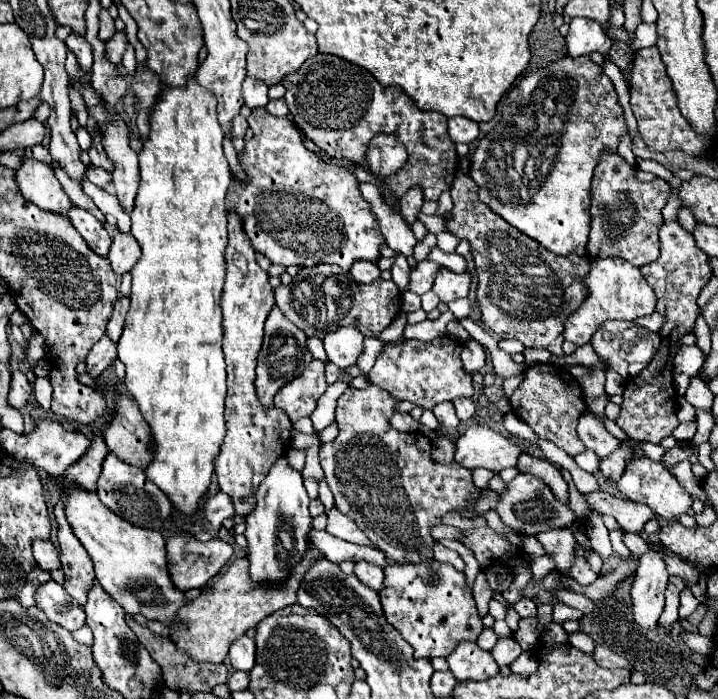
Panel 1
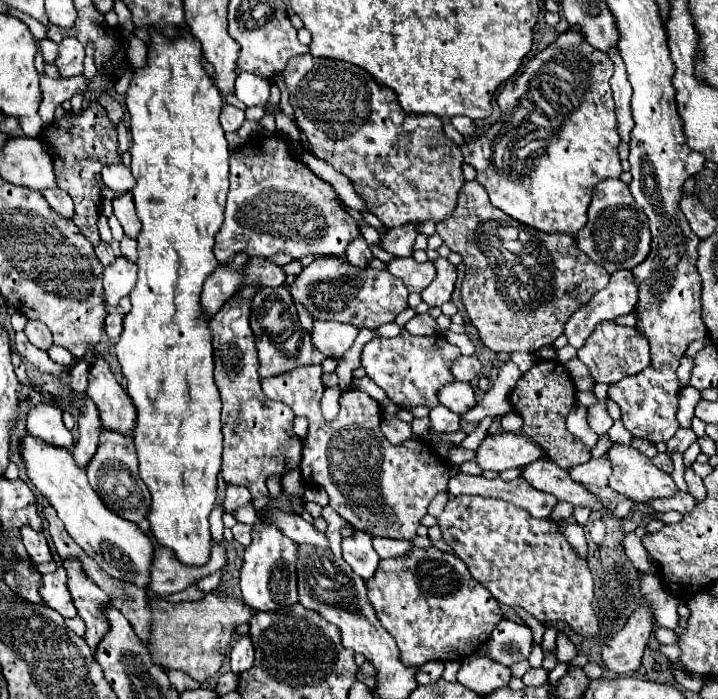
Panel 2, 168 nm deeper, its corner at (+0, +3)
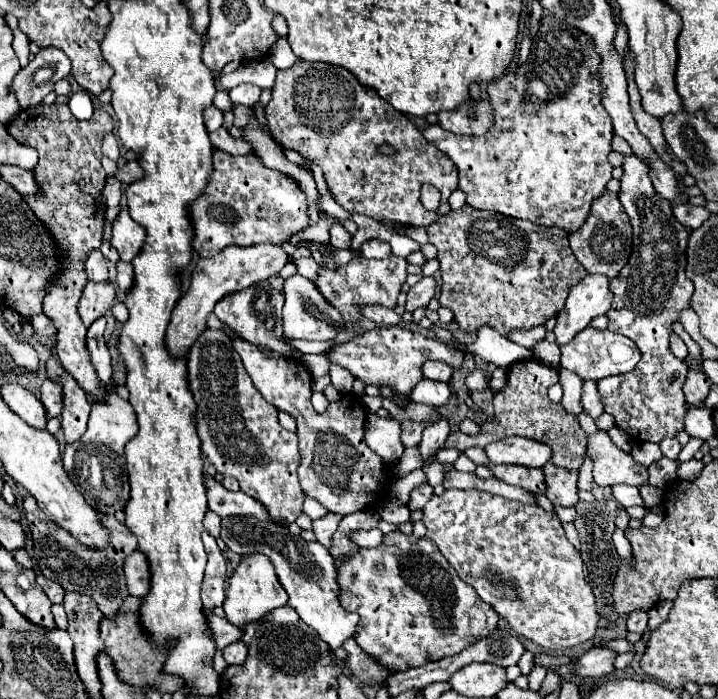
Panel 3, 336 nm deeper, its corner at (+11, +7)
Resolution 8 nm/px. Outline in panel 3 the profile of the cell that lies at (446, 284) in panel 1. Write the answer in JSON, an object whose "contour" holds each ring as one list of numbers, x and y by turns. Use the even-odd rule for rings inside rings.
{"contour":[[421,278,415,286,409,288,405,310,413,312,417,308,423,308,429,304,433,296,435,296,435,278]]}

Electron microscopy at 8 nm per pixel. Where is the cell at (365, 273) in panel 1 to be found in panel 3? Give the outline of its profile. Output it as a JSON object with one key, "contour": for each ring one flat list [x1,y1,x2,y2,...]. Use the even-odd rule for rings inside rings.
{"contour":[[333,224,329,228,329,242,335,246,335,248,349,248,351,244,351,234,341,226,341,224]]}

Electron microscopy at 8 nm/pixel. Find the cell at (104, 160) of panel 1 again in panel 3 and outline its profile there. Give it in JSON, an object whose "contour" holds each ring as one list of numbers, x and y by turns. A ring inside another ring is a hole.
{"contour":[[39,104,33,106,29,110,21,110,13,122,7,124,7,132,25,146,31,146,37,150,39,154,39,162,33,170,33,176,37,178,37,186,41,186,41,194,37,194,37,198,25,198,25,202,29,202,29,208,37,214,37,220,41,220,43,226,49,226,49,234,53,234,53,242,57,242,57,246,61,246,61,272,57,274,57,278,53,278,53,282,49,282,49,286,45,286,45,304,43,304,43,312,51,318,55,330,57,330,57,356,63,362,63,368,79,382,79,386,93,396,93,400,105,396,103,384,97,380,97,374,91,366,89,360,89,350,85,346,85,324,81,322,79,314,77,314,77,302,81,298,81,292,85,288,87,282,87,274,85,274,85,258,91,250,99,250,101,240,103,240,103,224,105,224,105,202,103,202,103,188,105,188,105,180,107,174,101,166,101,144,105,134,113,132,113,118,97,108,93,110,93,116,85,122,77,120,67,104]]}

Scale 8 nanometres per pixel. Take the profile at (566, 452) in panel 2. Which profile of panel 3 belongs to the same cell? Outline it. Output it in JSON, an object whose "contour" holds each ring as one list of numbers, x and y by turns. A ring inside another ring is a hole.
{"contour":[[523,360,523,362,511,364,507,368,507,386,495,392,495,398,493,398,493,408,495,408,493,420,483,424,477,436,465,436,463,432,449,434,442,449,457,448,463,452,471,446,485,448,489,442,497,442,509,436,523,436,523,438,533,438,537,442,551,446,553,448,551,462,555,466,561,466,571,472,579,472,585,458,587,434,579,426,577,416,569,414,561,404,555,404,549,400,547,390,549,386,557,384,557,380,559,380,557,370,541,364,539,360]]}

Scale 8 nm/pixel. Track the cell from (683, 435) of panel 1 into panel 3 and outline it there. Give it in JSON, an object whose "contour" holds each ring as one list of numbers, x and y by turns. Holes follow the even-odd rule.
{"contour":[[665,438,665,442,661,442,659,446,661,446,663,456,667,458,677,458,677,454,681,452,681,444,677,438]]}

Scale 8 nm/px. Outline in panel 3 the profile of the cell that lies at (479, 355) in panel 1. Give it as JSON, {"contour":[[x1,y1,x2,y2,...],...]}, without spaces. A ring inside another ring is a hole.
{"contour":[[425,362,425,366,421,368,423,376,429,380,439,380,439,382,449,382,453,368,443,364,443,362]]}

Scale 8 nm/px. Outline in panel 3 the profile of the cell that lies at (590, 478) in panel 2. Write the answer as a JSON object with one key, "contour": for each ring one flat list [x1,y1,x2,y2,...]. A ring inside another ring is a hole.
{"contour":[[553,462,543,466,545,474,545,496,553,502,553,506,575,506,579,502,577,496,577,474,557,468]]}

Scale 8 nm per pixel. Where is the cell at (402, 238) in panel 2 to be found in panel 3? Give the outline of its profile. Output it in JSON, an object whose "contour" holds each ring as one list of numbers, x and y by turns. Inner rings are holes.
{"contour":[[367,240,359,248,359,254,363,258,385,258,391,254,391,246,387,242,381,242,381,240]]}

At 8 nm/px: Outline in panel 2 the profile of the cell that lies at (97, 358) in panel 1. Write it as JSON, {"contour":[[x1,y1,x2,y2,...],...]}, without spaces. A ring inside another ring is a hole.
{"contour":[[78,360,72,368,72,390,82,394,86,392,86,386,88,386,88,370,90,370,90,364,86,360]]}

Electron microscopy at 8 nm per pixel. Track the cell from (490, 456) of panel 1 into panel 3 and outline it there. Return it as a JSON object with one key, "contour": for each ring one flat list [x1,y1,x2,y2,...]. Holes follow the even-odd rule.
{"contour":[[519,436,493,442,485,448,485,452,493,464,519,464,529,468,543,468,553,454,547,444]]}

